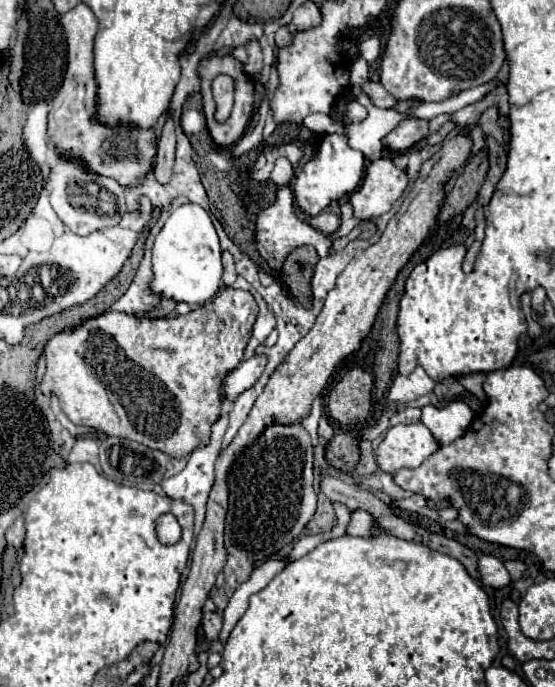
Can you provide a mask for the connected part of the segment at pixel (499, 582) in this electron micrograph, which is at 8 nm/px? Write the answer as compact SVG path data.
M491 555L479 557L479 577L485 585L491 585L495 589L501 589L511 583L511 577L509 577L503 561L497 557L491 557Z

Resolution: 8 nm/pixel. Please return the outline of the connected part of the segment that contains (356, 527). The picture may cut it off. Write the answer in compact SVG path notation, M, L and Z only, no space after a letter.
M355 511L351 513L351 523L347 527L349 535L361 535L361 537L369 537L377 531L373 517L367 511Z

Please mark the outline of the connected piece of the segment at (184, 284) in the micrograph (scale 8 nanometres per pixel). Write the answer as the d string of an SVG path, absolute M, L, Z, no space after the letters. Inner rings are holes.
M195 203L177 207L165 221L153 245L151 289L159 297L165 297L171 301L203 305L219 291L221 273L223 273L221 247L219 247L219 239L209 213Z

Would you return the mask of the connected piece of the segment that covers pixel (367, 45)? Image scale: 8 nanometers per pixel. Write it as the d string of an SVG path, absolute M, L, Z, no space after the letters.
M371 35L365 41L361 41L359 45L359 55L367 61L367 63L375 63L381 55L381 39L379 35Z

